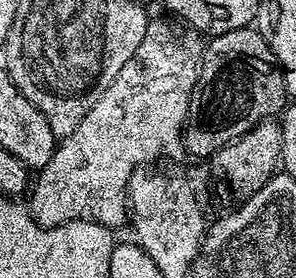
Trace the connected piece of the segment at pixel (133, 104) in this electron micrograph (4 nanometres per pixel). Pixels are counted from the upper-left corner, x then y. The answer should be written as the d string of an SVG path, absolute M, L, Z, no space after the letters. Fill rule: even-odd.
M151 20L140 47L136 47L136 55L124 63L120 75L112 79L112 87L108 87L108 91L96 99L92 111L80 119L80 127L57 142L52 159L48 159L46 166L37 170L28 193L28 208L34 222L42 229L60 227L70 221L95 221L106 229L118 231L128 221L130 176L137 169L161 162L158 161L161 157L183 156L182 130L190 114L190 100L198 87L204 37L185 23L169 20Z

